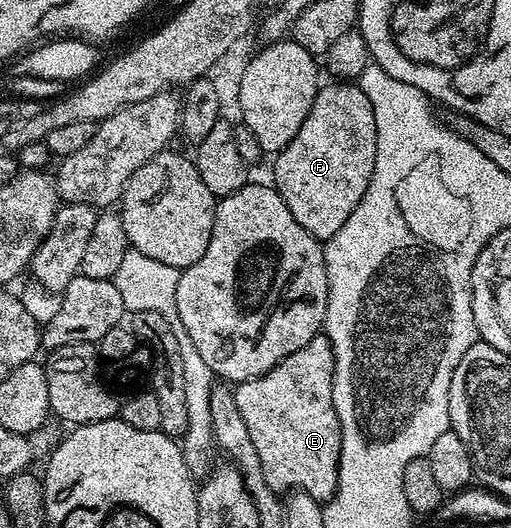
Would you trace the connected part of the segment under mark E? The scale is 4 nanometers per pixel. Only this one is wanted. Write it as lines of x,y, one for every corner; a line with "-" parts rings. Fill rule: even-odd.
320,335
309,339
301,351
293,351
277,367
273,367
265,375
254,377
248,381
238,382
234,386
233,392
237,399
237,411
241,411
241,419
245,419
245,428
249,430
249,439
253,439
253,447
257,450
257,456
261,459
261,471
265,471
265,483
274,493
280,495
290,494
292,491
308,493
314,501
326,503
337,491
337,475
339,474
339,456
341,455
341,423
337,419
337,411
333,407
333,375
335,374
335,360
333,359
333,347
326,335

